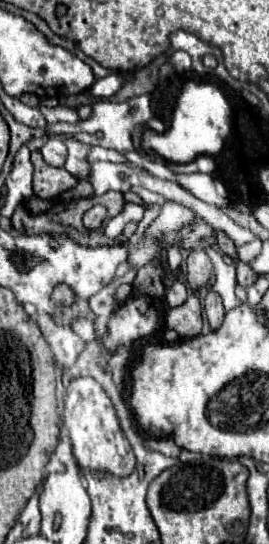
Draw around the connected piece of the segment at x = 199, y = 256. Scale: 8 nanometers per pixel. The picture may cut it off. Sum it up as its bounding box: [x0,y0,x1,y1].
[186,250,212,288]

